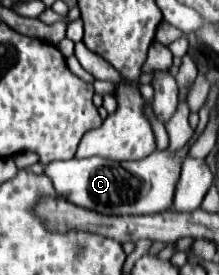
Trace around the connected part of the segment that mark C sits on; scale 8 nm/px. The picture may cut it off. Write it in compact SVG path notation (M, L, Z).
M188 144L176 152L152 152L148 158L136 162L116 162L100 156L84 160L72 158L48 164L44 174L50 176L56 192L76 206L84 206L100 214L154 214L172 206L174 186L186 154Z

